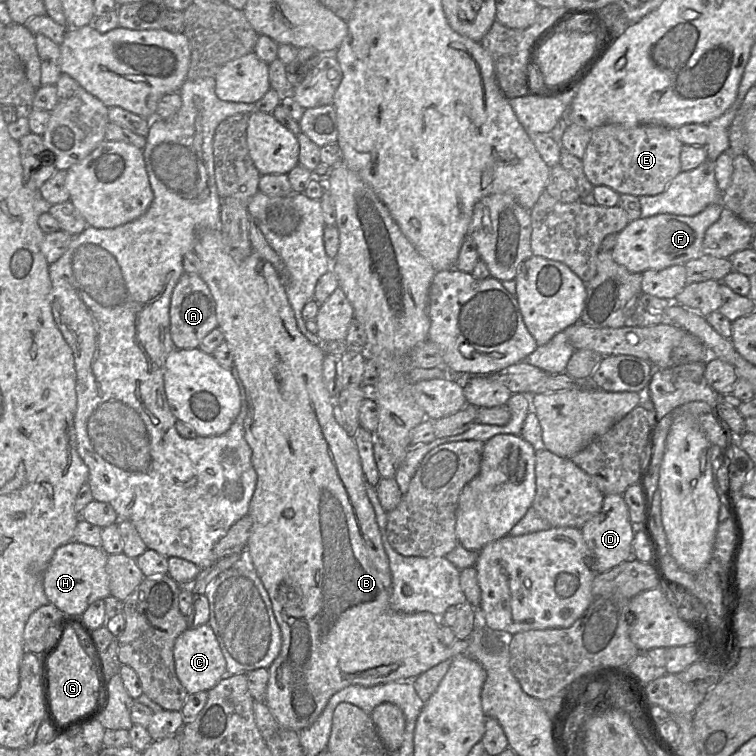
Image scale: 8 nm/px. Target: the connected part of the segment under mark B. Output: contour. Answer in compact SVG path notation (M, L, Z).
M214 229L214 230L204 230L201 231L195 241L194 247L193 247L194 253L197 255L200 261L200 274L199 276L203 279L203 281L207 284L211 295L215 301L216 306L216 317L218 322L218 327L220 331L222 332L224 336L224 342L227 343L229 349L231 350L232 356L233 356L233 362L234 366L237 368L239 378L241 382L243 383L243 386L246 391L246 398L248 403L248 411L247 415L244 420L244 436L245 440L248 442L249 446L252 450L252 465L257 473L257 483L256 488L253 494L253 497L250 502L248 515L252 520L252 530L251 535L248 539L247 545L246 545L246 559L248 562L254 567L256 570L256 573L260 577L265 589L268 592L268 596L270 598L271 604L272 604L272 610L274 612L276 621L280 627L281 636L282 636L282 646L280 649L280 653L277 656L277 658L272 662L270 667L268 668L269 671L269 679L267 683L267 690L266 690L266 697L265 697L265 704L270 709L271 713L275 717L275 719L278 721L280 725L287 729L294 730L296 732L299 732L300 730L309 727L312 725L316 719L319 717L319 715L323 712L324 708L326 707L329 699L333 694L340 691L341 689L348 687L350 685L361 685L365 687L375 686L378 684L386 684L390 682L395 681L412 681L416 677L418 677L423 672L427 671L428 669L432 668L433 666L437 665L440 662L443 662L448 659L448 649L446 646L442 644L440 641L440 619L436 617L431 612L423 611L423 612L417 612L414 614L405 614L394 611L390 607L390 589L392 585L392 576L391 571L389 567L389 559L387 557L387 554L384 550L382 539L381 539L381 533L379 526L376 521L376 515L373 509L373 506L371 502L369 501L369 498L366 493L365 488L365 475L362 469L362 464L360 460L360 456L358 453L357 445L354 441L354 438L350 437L346 430L340 426L337 421L334 418L333 414L333 405L332 405L332 397L330 396L329 391L327 390L323 378L323 361L325 358L326 353L322 349L322 342L320 345L315 345L308 341L303 334L300 332L296 318L294 315L294 311L288 301L283 279L279 275L279 273L276 271L274 266L260 257L256 252L252 252L251 255L246 258L242 262L237 262L233 259L233 257L230 255L229 250L227 246L225 245L225 242L222 237L222 233L220 230Z

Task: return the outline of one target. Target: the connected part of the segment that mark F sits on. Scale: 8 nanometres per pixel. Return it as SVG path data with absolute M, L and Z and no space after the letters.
M722 203L707 206L694 216L658 214L630 221L618 233L617 243L611 250L613 260L632 273L663 270L673 265L685 264L703 254L703 239L707 229L716 222L723 209Z

